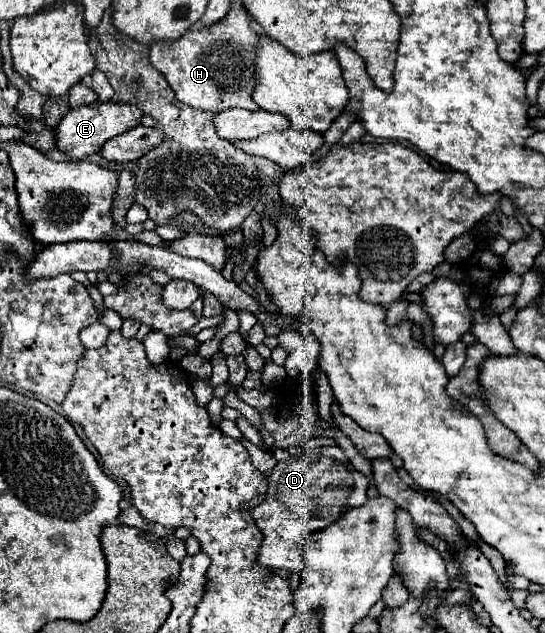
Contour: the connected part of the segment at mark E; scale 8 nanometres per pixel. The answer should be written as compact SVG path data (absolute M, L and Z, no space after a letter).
M94 102L90 106L80 106L70 110L60 124L54 128L54 138L56 138L56 148L68 156L68 160L84 160L90 154L96 154L100 146L114 138L116 134L122 134L134 126L140 124L142 112L136 110L130 104L120 104L120 102Z

